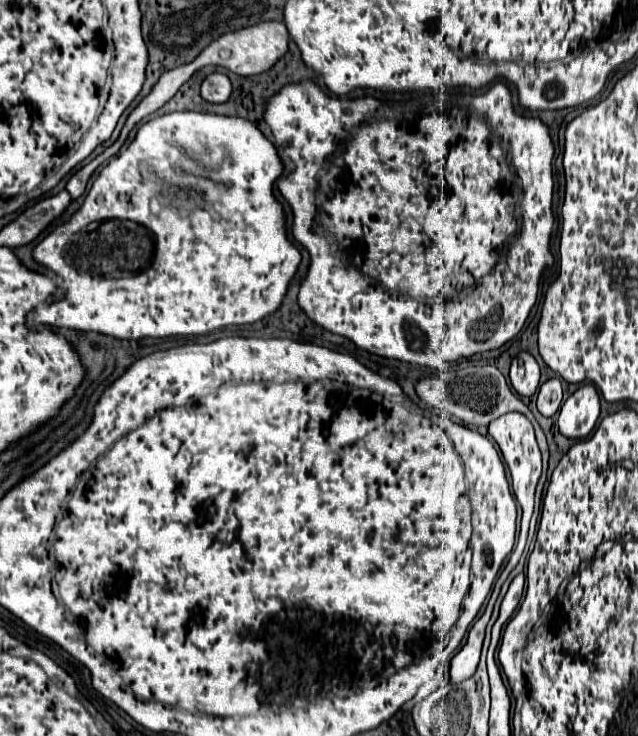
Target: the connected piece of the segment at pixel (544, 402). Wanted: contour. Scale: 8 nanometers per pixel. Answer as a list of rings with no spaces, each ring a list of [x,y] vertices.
[[[552,378],[552,380],[546,380],[540,390],[538,390],[538,400],[536,400],[536,406],[538,406],[538,412],[542,416],[554,416],[558,412],[562,404],[562,386],[560,386],[560,380],[558,378]]]

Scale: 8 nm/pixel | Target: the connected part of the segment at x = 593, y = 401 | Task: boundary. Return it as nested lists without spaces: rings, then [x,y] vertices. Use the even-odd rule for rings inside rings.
[[[592,384],[580,386],[560,408],[558,428],[566,438],[582,440],[596,426],[600,414],[600,398]]]

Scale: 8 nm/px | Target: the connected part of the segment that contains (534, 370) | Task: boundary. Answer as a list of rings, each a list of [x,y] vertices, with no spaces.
[[[520,352],[510,366],[512,388],[520,396],[532,396],[540,384],[540,366],[530,352]]]

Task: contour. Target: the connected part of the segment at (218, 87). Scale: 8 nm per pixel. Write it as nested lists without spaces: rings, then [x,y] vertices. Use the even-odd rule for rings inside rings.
[[[220,72],[206,76],[206,80],[202,82],[202,88],[200,88],[202,98],[206,98],[208,102],[216,102],[216,104],[226,102],[230,98],[230,92],[232,92],[230,78]]]

